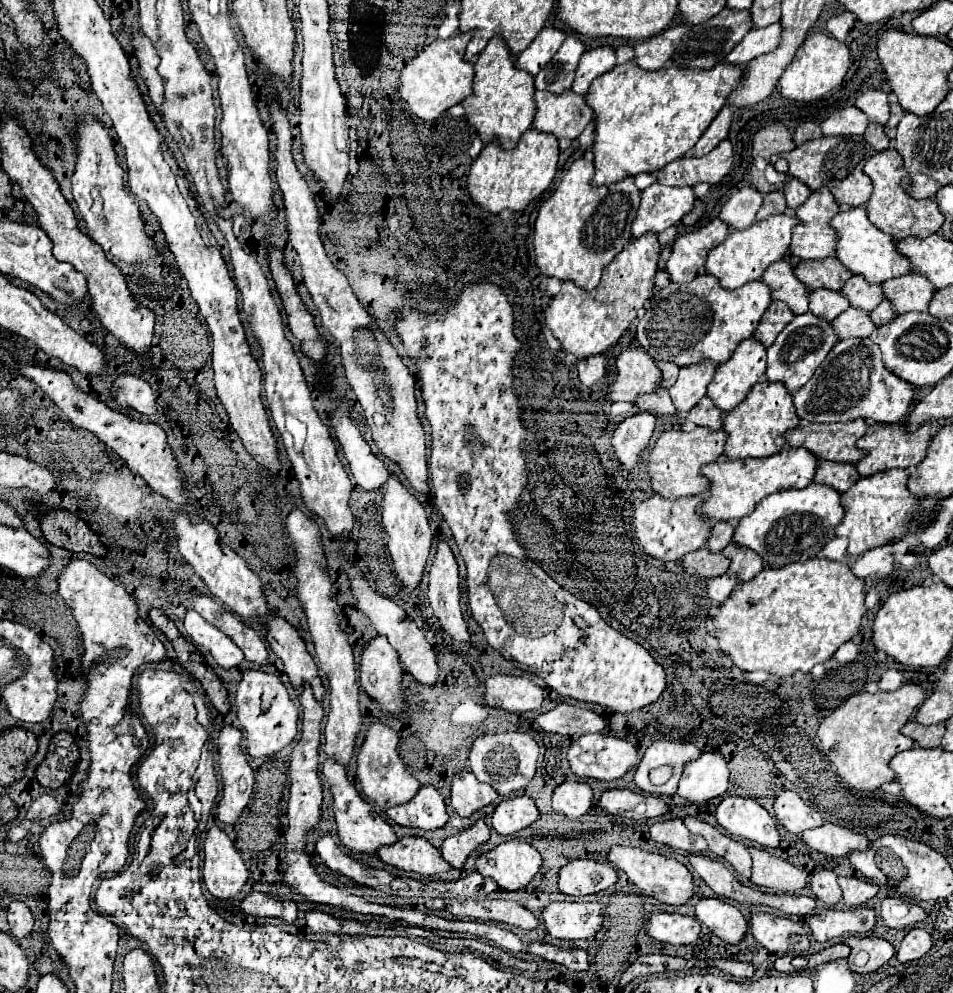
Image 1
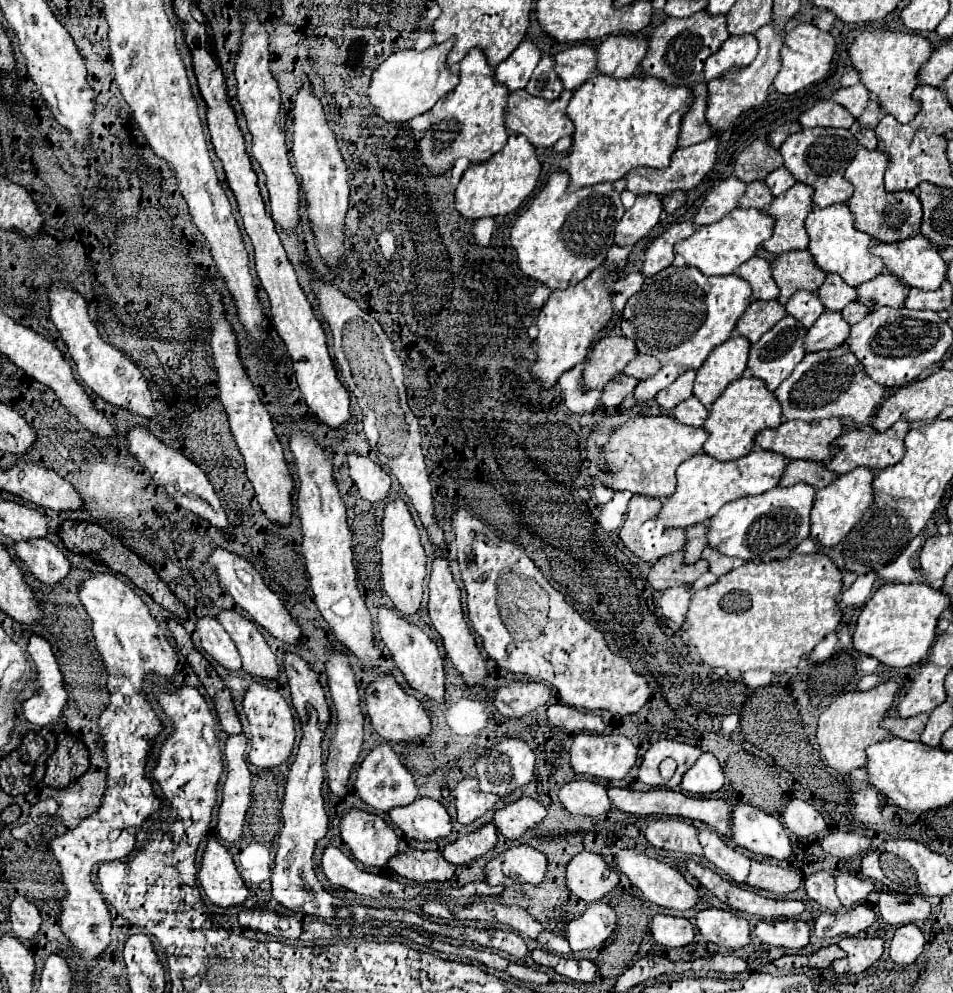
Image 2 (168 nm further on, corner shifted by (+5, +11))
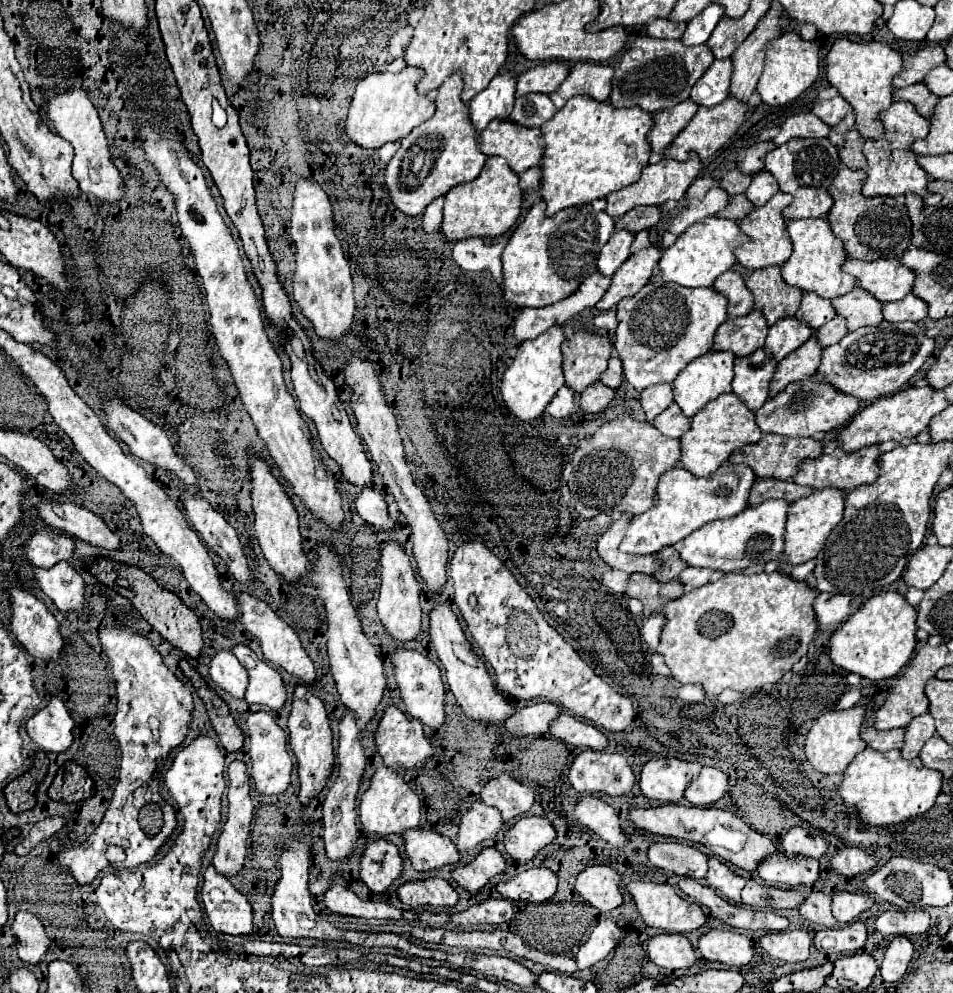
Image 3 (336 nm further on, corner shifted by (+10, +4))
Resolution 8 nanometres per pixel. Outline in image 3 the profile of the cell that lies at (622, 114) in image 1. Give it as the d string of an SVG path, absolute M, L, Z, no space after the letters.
M572 97L568 103L548 121L542 125L546 151L542 159L544 175L542 175L542 199L548 205L548 215L554 215L560 209L592 203L594 199L606 197L608 193L622 189L634 183L640 173L648 167L650 159L650 145L648 133L654 125L654 115L644 109L616 109L610 101L592 101L592 97Z

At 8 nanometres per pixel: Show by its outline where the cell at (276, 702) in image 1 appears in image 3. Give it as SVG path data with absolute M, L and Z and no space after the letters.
M256 711L250 713L246 719L246 733L250 739L250 759L252 759L252 773L256 787L264 795L278 795L284 793L290 785L290 771L292 771L292 759L288 755L288 737L278 727L276 719L268 711Z

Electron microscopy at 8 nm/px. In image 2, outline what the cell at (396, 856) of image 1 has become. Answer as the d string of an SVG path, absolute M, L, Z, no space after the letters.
M405 852L397 854L397 858L389 860L389 866L403 878L415 882L445 882L451 880L455 874L455 866L445 862L441 852Z

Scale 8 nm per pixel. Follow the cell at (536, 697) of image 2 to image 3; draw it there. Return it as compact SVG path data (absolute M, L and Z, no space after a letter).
M538 701L538 703L518 707L514 717L508 717L504 727L512 735L532 735L532 733L540 735L540 733L548 731L550 721L556 719L558 715L560 715L560 711L554 703Z

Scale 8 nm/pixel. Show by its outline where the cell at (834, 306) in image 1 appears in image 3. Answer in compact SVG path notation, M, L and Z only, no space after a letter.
M782 317L776 325L770 327L766 337L766 351L776 359L784 359L788 353L806 343L812 335L812 329L798 321L798 317Z

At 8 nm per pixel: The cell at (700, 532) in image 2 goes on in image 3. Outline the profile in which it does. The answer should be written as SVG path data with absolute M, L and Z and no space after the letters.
M668 547L668 549L662 549L660 551L660 557L664 559L664 563L666 563L666 567L662 569L662 571L656 571L654 573L654 577L658 579L658 581L662 581L662 583L666 583L666 581L672 581L672 579L678 579L678 575L684 571L684 561L680 561L680 555L678 555L678 549L676 547Z

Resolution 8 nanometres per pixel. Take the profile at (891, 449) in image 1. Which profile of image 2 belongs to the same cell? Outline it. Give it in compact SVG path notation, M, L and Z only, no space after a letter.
M895 422L885 432L877 432L877 430L871 430L871 428L847 430L839 438L835 438L835 442L833 442L833 446L841 448L841 450L831 460L827 460L823 466L829 472L835 472L835 474L847 474L847 472L851 472L851 470L855 470L859 466L865 466L865 468L871 468L871 470L883 470L887 466L893 466L905 454L903 440L905 440L907 432L909 432L909 422Z

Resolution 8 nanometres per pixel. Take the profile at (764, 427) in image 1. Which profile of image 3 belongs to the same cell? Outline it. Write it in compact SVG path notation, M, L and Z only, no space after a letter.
M726 393L720 395L716 401L710 401L706 409L702 409L692 417L690 431L686 431L680 437L682 443L680 461L684 469L694 473L696 477L708 477L724 461L728 461L732 451L736 451L746 443L756 443L760 441L760 437L762 437L762 429L756 425L756 413L748 411L744 401L740 401L740 397L736 397L734 393Z

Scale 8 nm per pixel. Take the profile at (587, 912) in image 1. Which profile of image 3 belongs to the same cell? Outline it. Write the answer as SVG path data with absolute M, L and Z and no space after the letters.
M602 919L600 923L596 923L592 933L588 935L588 941L584 941L584 945L580 945L580 949L576 951L578 969L592 967L596 961L604 959L620 939L622 931L612 919Z

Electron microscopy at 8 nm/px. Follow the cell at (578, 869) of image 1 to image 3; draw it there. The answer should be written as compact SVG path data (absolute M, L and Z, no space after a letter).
M592 865L576 875L574 889L598 911L612 911L622 903L618 883L620 877L614 869L606 865Z

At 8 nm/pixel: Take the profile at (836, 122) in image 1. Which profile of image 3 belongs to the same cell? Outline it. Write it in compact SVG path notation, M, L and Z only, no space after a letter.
M798 113L784 121L782 131L772 141L776 145L782 145L794 137L828 137L830 129L832 127L824 125L824 121L820 121L820 117L814 113Z

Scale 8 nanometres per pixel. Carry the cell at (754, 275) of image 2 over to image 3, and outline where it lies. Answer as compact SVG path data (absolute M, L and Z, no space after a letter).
M726 271L716 279L716 283L712 287L728 297L728 315L730 317L740 317L754 309L752 293L748 293L742 273Z

